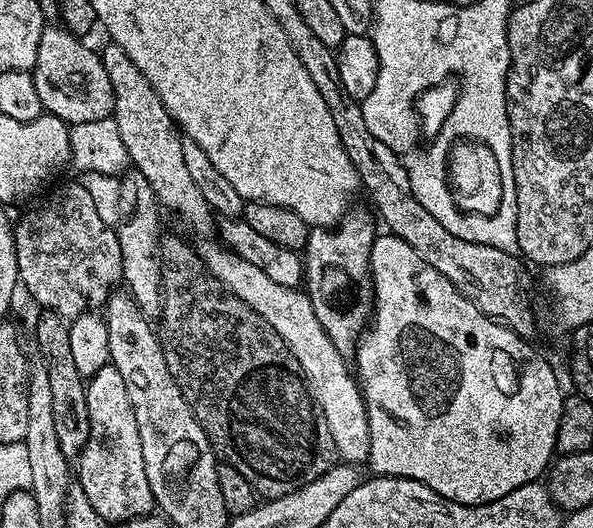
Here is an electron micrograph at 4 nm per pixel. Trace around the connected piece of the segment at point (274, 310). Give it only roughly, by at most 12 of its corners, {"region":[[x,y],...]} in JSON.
{"region":[[124,48],[100,53],[133,169],[276,328],[346,464],[370,456],[359,379],[310,295],[215,237],[183,135]]}

